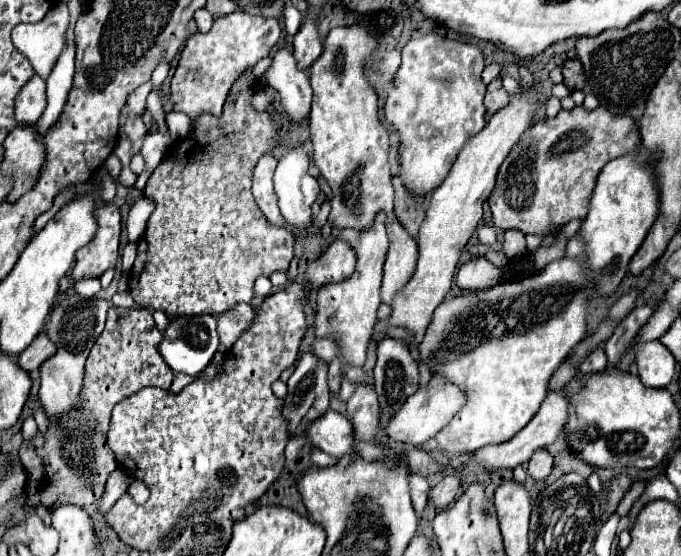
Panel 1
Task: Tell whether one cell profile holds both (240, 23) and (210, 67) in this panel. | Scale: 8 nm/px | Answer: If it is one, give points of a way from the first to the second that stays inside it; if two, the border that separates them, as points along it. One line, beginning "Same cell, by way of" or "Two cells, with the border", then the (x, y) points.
Same cell, by way of (221, 45)

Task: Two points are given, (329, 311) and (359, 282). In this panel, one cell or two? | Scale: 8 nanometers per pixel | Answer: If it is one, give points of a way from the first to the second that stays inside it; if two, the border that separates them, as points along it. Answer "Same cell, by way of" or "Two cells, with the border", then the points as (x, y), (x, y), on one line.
Same cell, by way of (334, 304)

